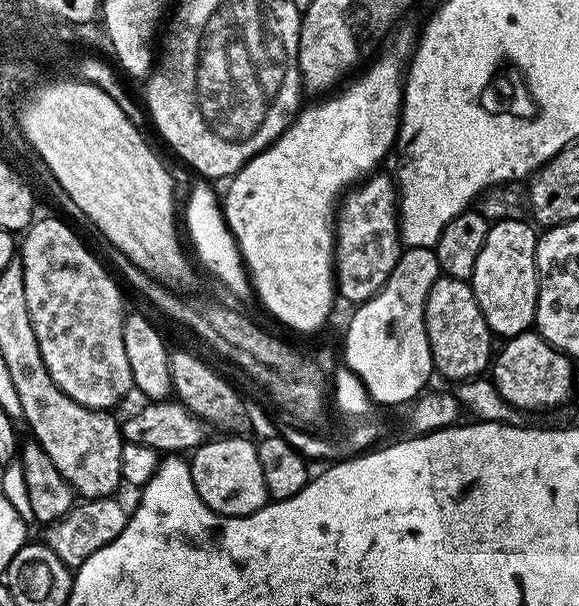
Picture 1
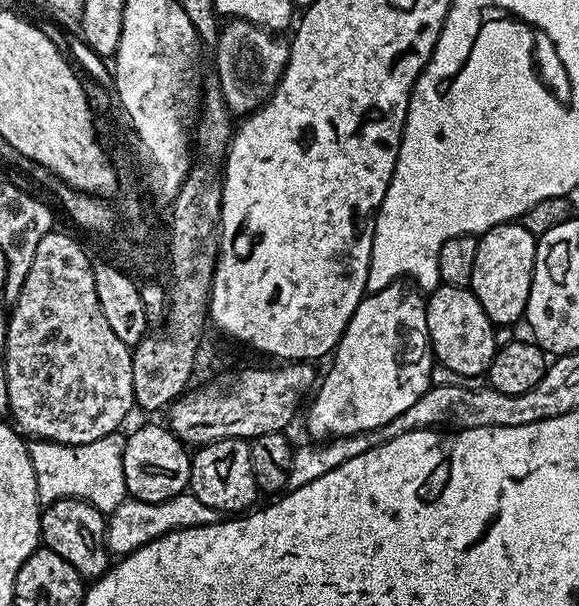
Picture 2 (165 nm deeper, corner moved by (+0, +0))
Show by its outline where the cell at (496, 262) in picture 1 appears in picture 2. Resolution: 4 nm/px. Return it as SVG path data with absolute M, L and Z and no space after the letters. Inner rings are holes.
M519 222L495 224L479 237L470 287L493 325L516 326L519 320L521 323L525 319L536 261L536 242L537 237L532 236L530 230L523 228Z

